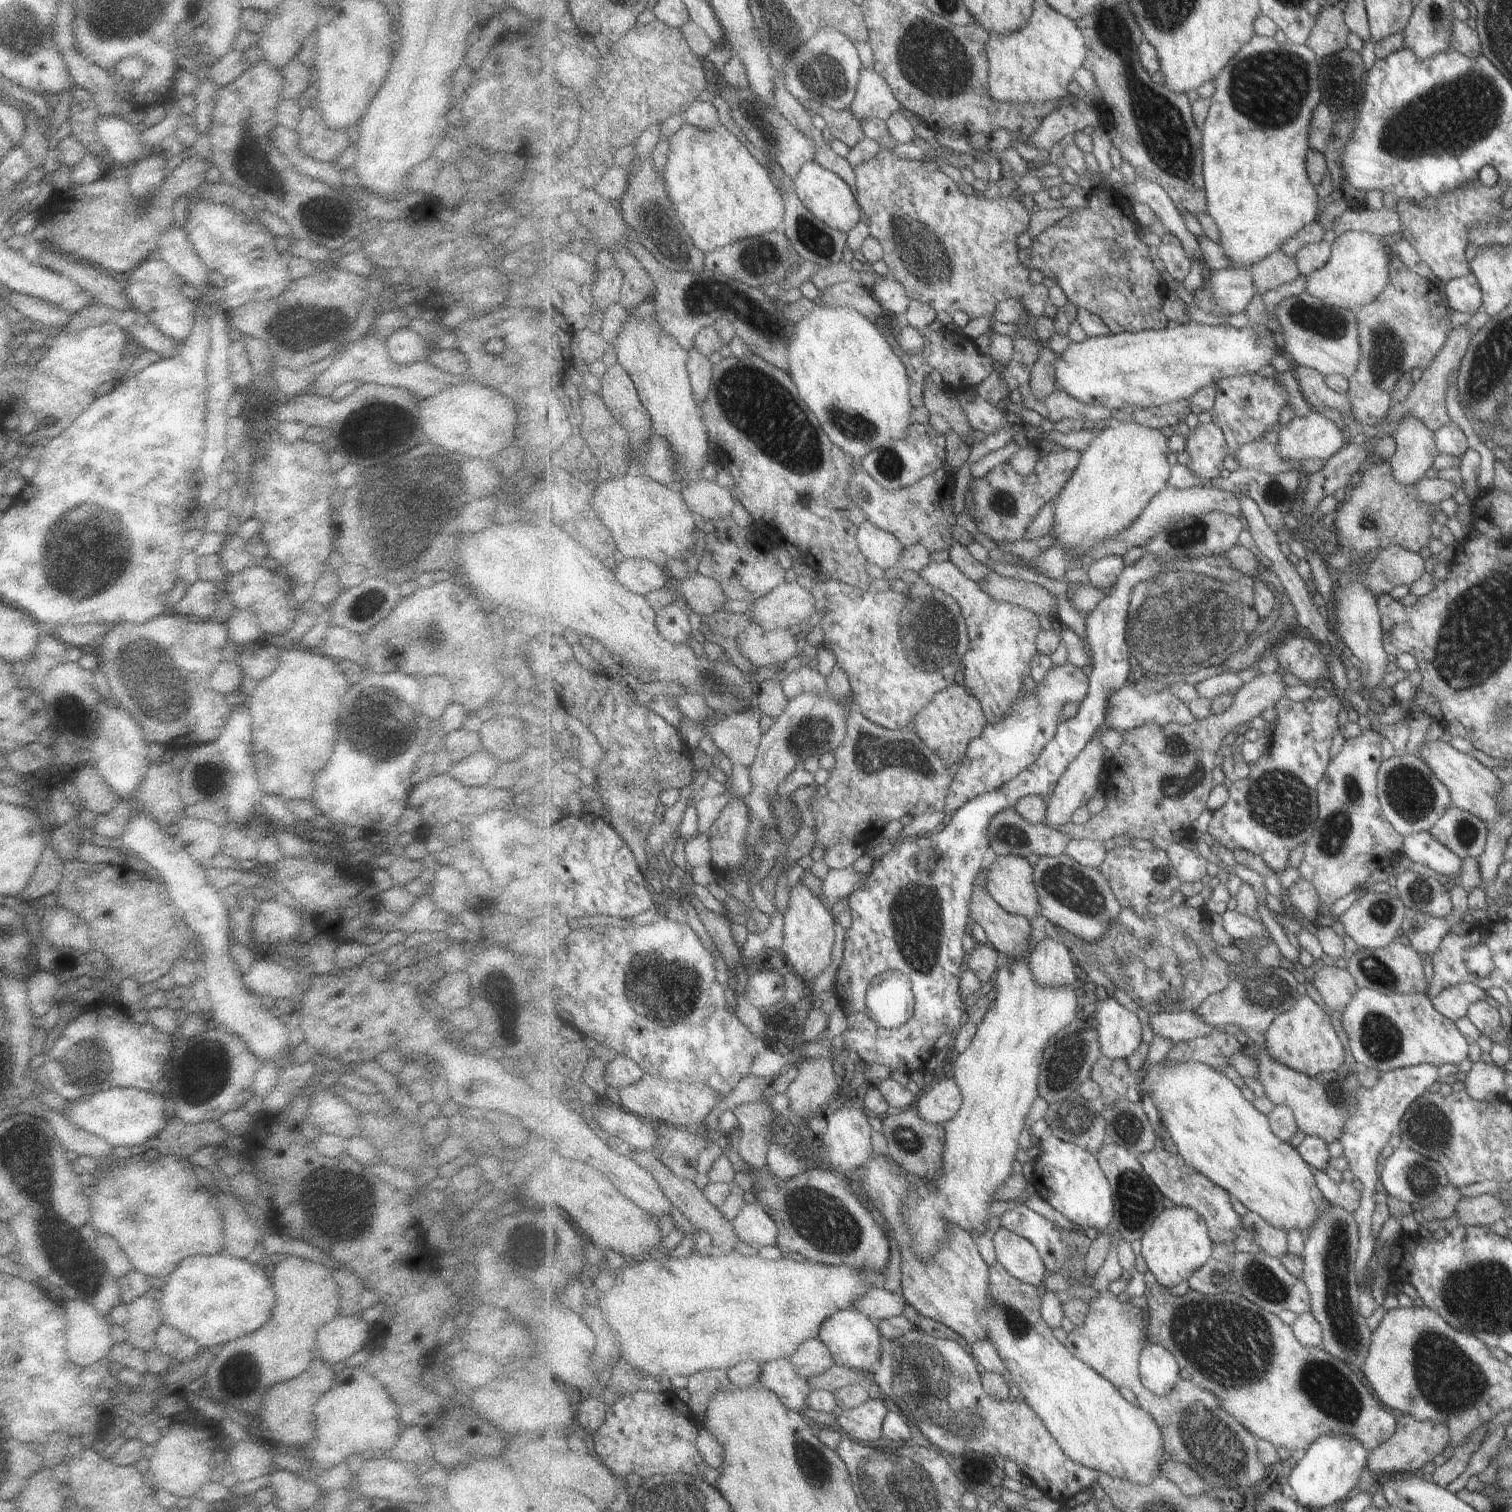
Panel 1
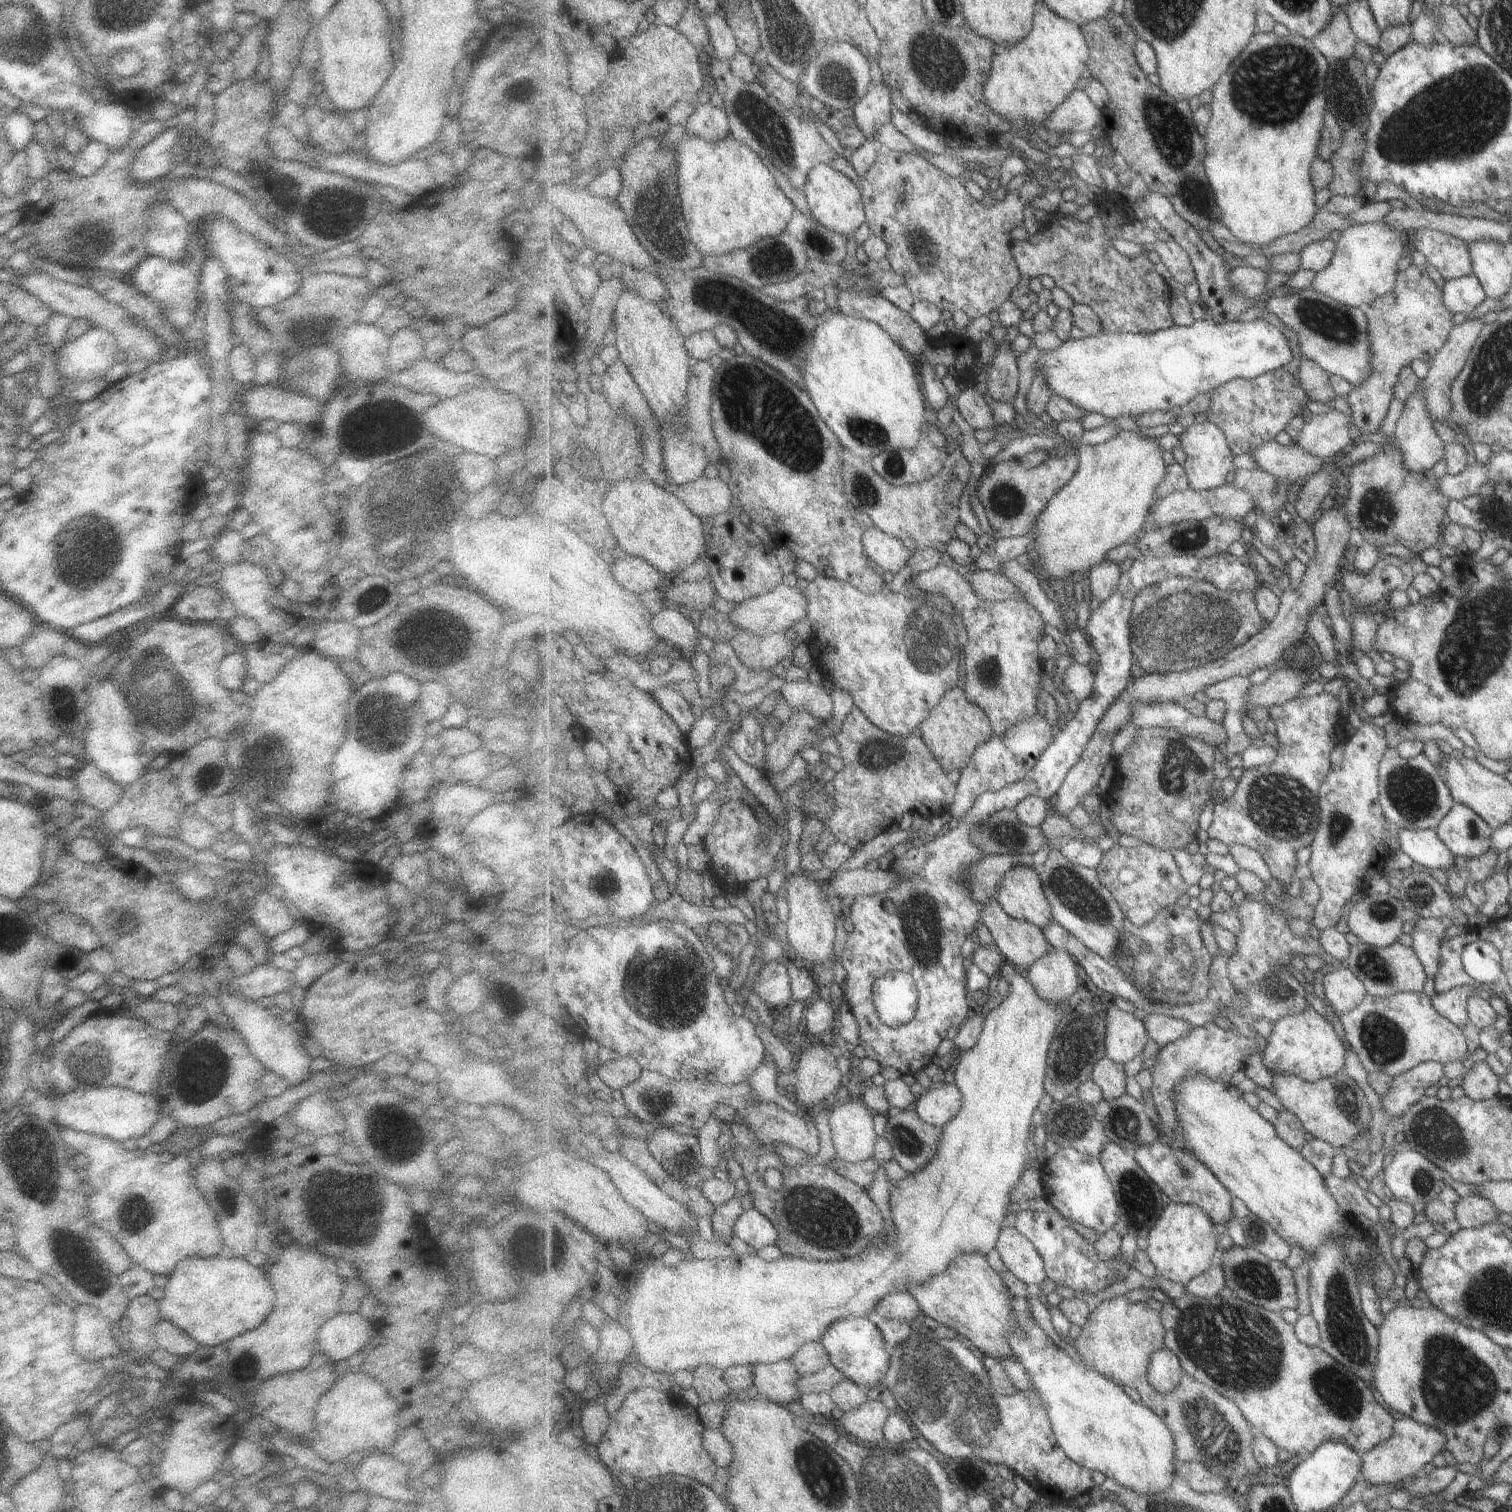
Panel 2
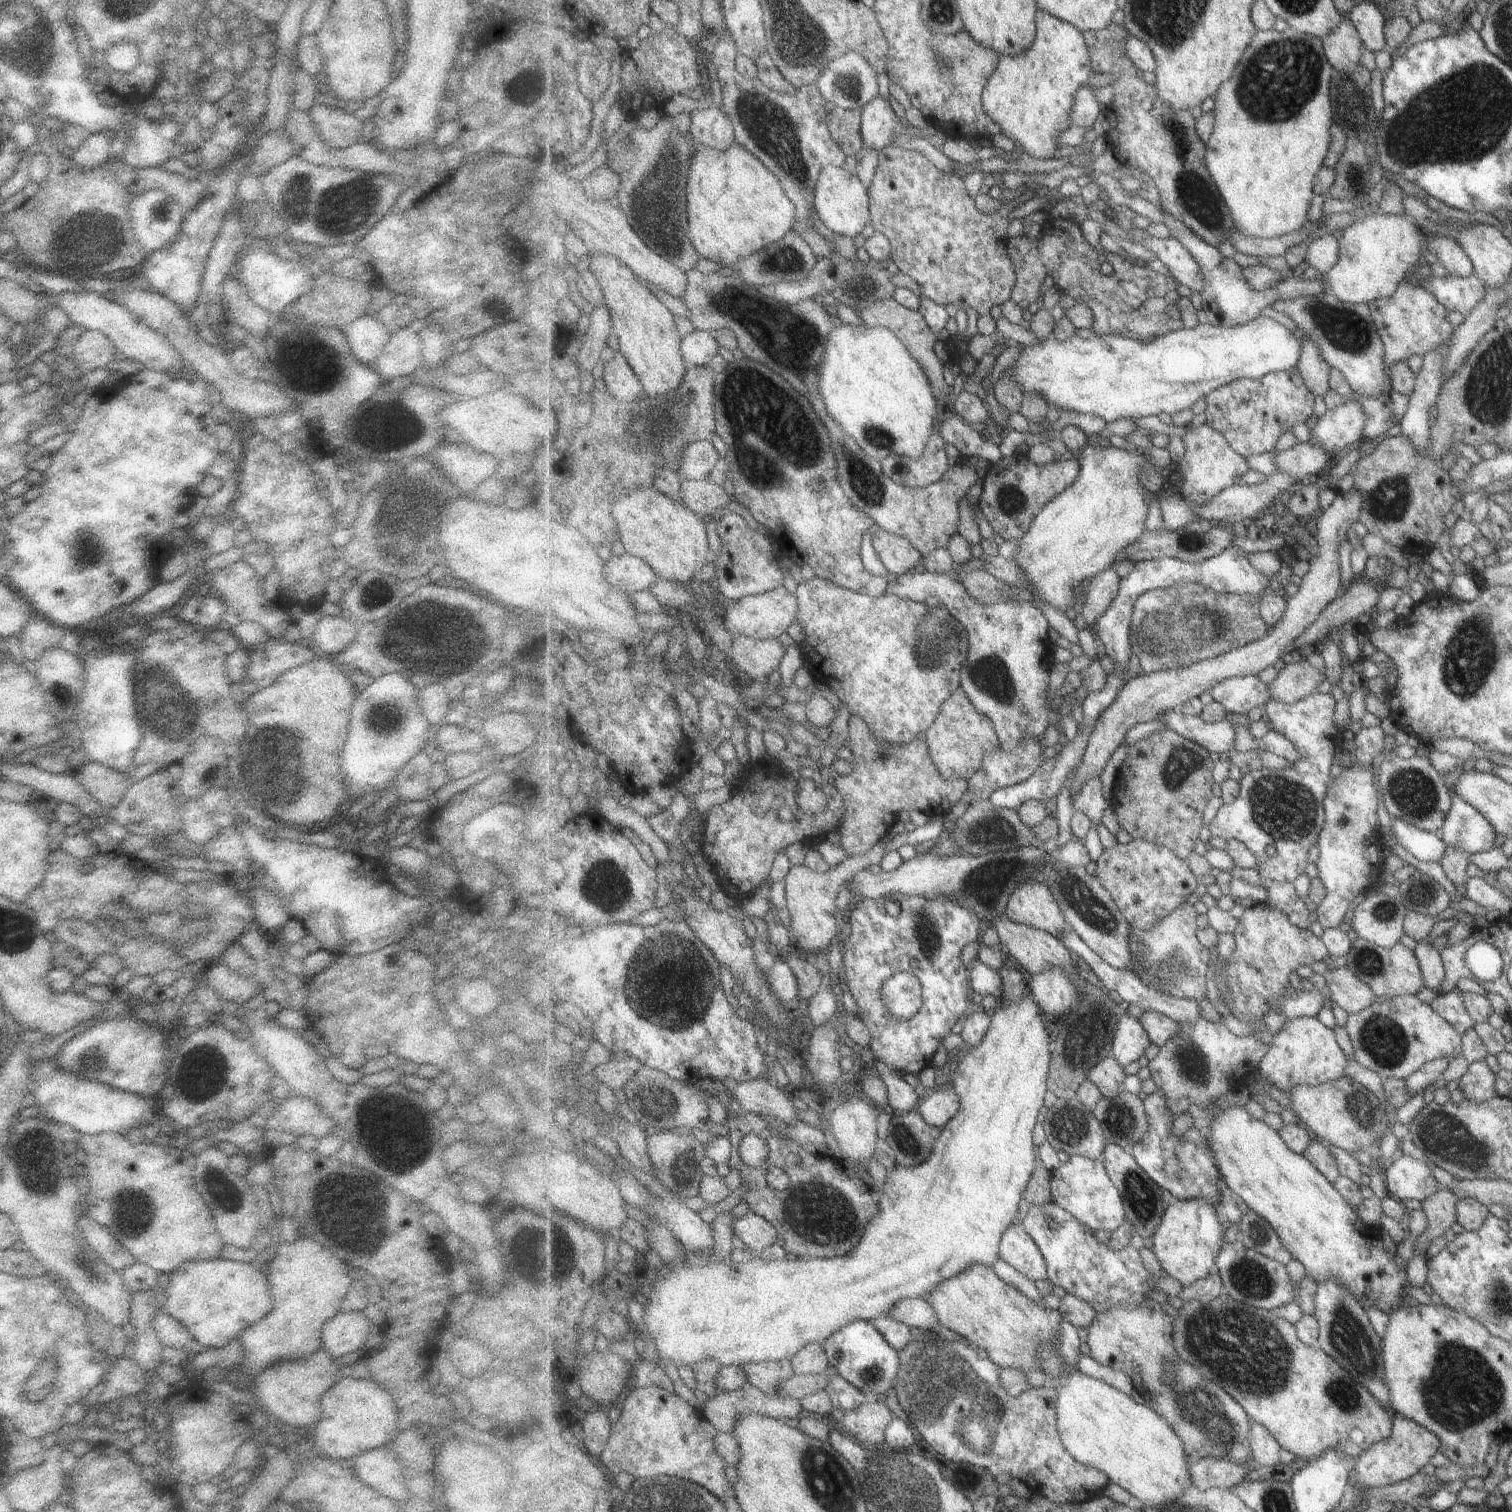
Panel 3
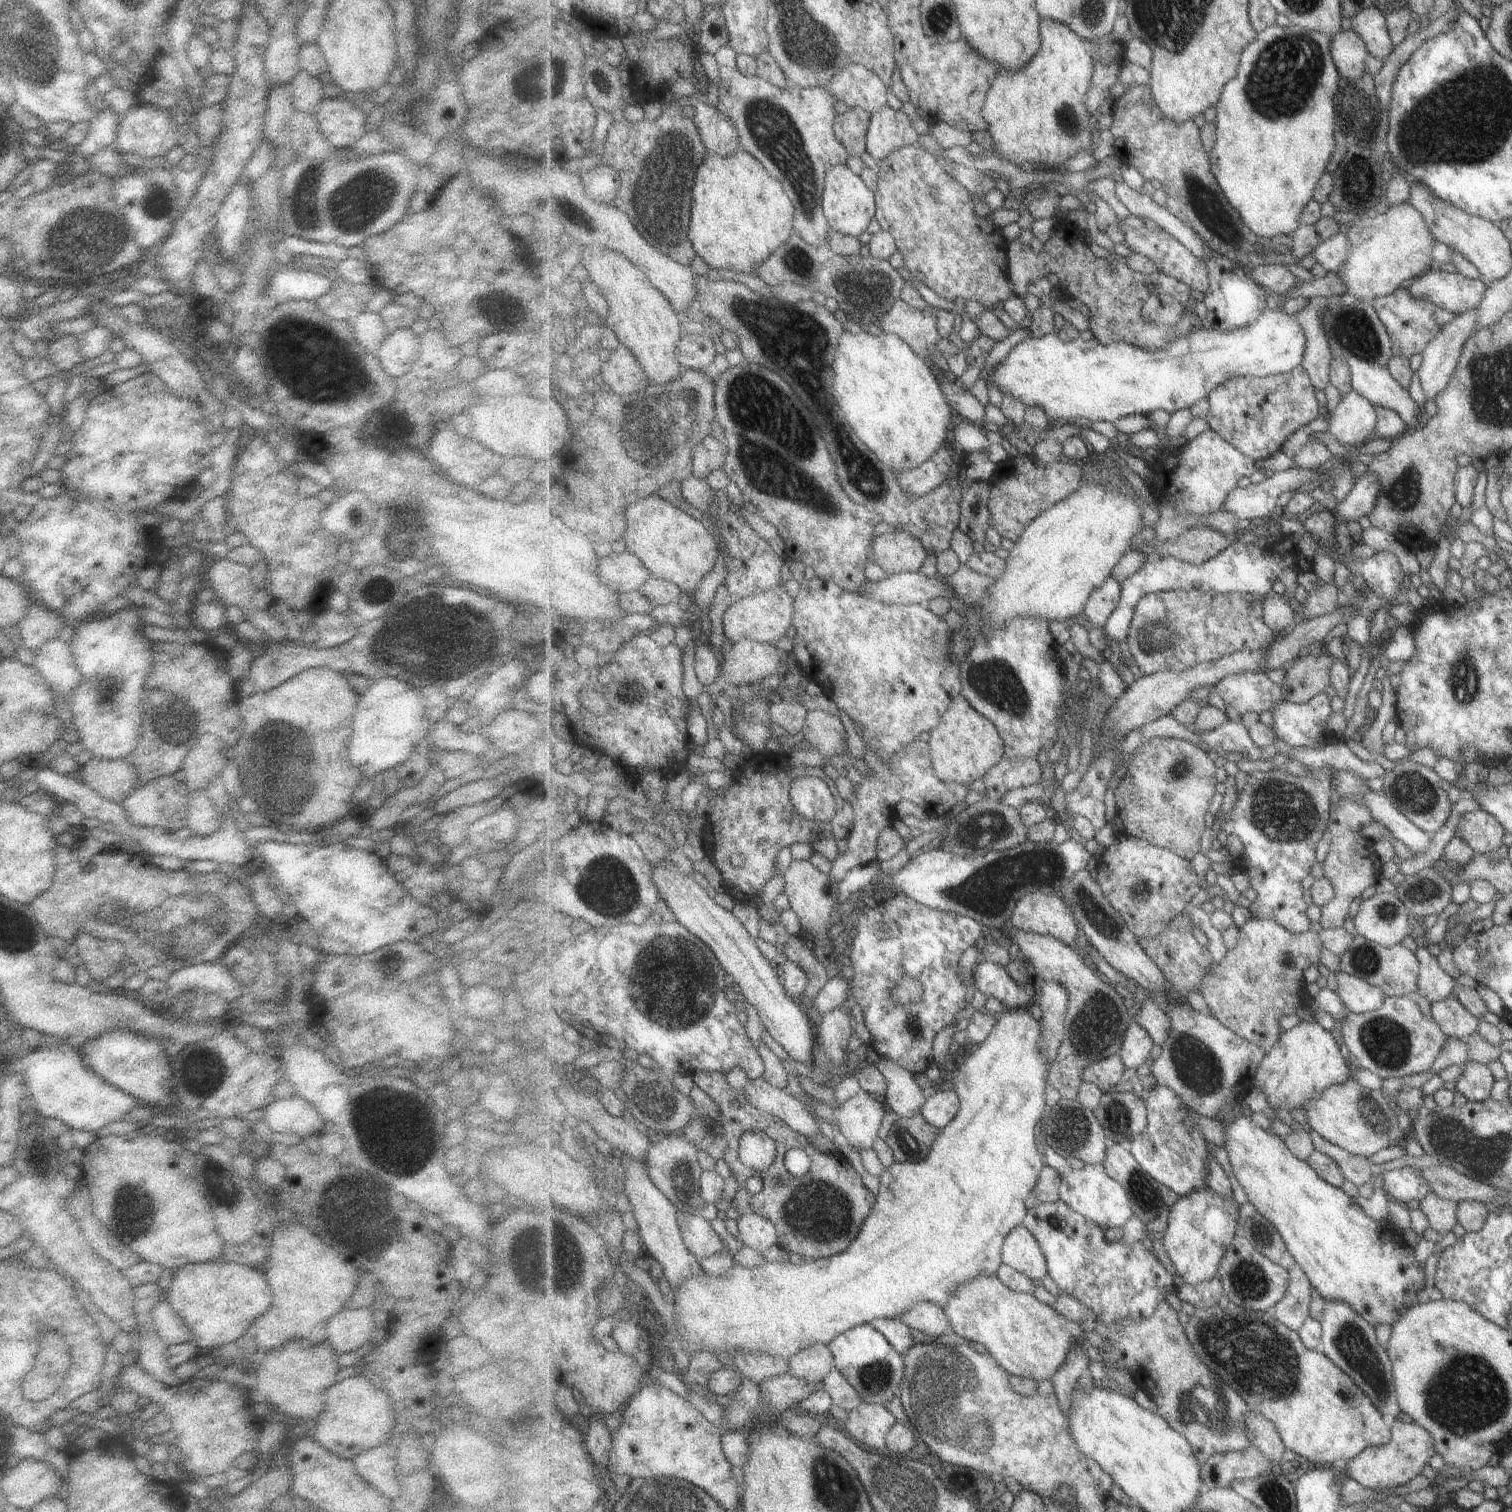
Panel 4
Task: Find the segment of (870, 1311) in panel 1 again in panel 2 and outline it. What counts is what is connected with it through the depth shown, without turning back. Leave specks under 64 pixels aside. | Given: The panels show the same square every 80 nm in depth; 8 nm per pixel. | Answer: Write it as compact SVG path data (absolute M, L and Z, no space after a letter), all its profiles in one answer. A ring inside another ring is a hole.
M899 1291L884 1296L868 1318L876 1324L882 1319L897 1319L914 1324L921 1314L925 1315L917 1299L908 1291Z

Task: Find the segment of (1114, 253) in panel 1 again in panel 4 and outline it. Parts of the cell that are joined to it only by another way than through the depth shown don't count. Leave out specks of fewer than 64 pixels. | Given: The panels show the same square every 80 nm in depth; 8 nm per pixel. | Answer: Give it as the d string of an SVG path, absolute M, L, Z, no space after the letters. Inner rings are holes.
M1070 221L1065 224L1059 224L1057 226L1057 232L1055 236L1048 242L1046 242L1042 248L1042 251L1037 254L1030 248L1027 248L1025 242L1020 241L1019 237L1013 242L1009 242L1008 245L1008 278L1012 283L1012 288L1015 295L1020 297L1030 290L1037 290L1043 287L1045 276L1047 274L1055 273L1060 278L1059 286L1065 292L1066 297L1078 298L1084 308L1090 313L1090 330L1098 341L1103 344L1109 344L1117 341L1125 341L1126 343L1137 345L1144 349L1162 349L1170 344L1172 340L1176 340L1178 336L1186 335L1190 331L1187 328L1195 328L1194 322L1181 322L1179 326L1167 325L1163 323L1145 322L1141 318L1141 308L1145 304L1145 300L1149 296L1155 294L1170 294L1179 302L1183 302L1185 305L1191 305L1191 287L1176 278L1170 277L1165 273L1155 271L1151 274L1145 274L1131 270L1127 264L1125 264L1125 257L1115 254L1110 254L1107 258L1097 258L1093 254L1093 250L1088 245L1086 232L1083 232L1075 224Z

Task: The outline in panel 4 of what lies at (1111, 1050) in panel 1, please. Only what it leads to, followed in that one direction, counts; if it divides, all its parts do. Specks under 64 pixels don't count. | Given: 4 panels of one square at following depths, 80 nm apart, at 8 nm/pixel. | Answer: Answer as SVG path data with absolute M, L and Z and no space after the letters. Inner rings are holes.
M1135 1022L1127 1027L1122 1049L1118 1052L1127 1068L1141 1068L1143 1064L1151 1064L1151 1050L1156 1042L1153 1037L1139 1023Z

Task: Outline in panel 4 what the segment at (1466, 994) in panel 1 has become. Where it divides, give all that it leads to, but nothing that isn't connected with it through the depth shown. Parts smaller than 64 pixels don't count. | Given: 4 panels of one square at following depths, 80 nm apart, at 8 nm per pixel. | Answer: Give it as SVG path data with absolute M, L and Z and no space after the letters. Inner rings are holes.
M1453 995L1431 1004L1432 1016L1440 1024L1451 1041L1459 1041L1463 1035L1471 1035L1480 1020L1472 1016Z

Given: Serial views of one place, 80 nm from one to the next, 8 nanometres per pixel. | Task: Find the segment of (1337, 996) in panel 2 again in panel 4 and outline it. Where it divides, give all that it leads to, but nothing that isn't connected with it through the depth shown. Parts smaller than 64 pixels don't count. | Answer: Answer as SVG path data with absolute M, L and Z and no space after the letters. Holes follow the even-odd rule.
M1341 970L1336 972L1336 982L1338 988L1335 991L1342 996L1344 1003L1353 1013L1374 1011L1383 1006L1388 998L1382 988Z

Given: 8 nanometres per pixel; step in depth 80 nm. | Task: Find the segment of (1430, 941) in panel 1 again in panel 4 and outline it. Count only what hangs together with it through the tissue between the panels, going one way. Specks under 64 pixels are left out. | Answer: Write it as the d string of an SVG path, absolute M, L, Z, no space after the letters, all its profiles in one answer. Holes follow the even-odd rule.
M1419 947L1415 952L1420 959L1420 982L1416 996L1423 996L1431 1004L1445 1000L1454 987L1451 979L1437 962L1437 957L1431 956L1427 947Z

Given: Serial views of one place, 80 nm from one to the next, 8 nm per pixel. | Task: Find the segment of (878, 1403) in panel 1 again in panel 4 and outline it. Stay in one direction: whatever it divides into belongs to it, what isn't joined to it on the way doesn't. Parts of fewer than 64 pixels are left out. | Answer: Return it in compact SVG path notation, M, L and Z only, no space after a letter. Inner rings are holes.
M861 1403L859 1408L853 1409L844 1426L847 1432L863 1442L863 1446L871 1446L872 1450L887 1451L888 1434L897 1424L897 1418L877 1403Z

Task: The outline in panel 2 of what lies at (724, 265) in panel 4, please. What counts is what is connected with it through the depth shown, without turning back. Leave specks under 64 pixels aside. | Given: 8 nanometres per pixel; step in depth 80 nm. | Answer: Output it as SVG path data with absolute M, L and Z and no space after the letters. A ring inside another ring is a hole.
M686 131L675 148L677 178L681 204L685 208L685 220L689 220L688 229L693 242L698 249L701 248L702 253L705 252L705 256L721 256L746 249L765 237L775 238L786 230L796 211L795 204L787 199L771 170L749 145L733 136L713 143Z

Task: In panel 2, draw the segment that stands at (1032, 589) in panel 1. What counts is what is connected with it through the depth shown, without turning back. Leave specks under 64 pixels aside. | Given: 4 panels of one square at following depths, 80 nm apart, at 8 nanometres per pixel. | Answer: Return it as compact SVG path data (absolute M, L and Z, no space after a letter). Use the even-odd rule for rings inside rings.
M983 569L981 571L973 571L967 578L981 598L993 602L1025 599L1019 587L1001 573Z

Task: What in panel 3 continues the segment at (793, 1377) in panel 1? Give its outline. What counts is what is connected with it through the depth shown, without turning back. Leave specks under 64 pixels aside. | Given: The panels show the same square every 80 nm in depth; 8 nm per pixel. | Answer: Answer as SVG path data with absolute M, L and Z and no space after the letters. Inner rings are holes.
M790 1359L776 1361L751 1361L739 1365L746 1372L748 1382L764 1393L775 1395L782 1380L794 1375Z

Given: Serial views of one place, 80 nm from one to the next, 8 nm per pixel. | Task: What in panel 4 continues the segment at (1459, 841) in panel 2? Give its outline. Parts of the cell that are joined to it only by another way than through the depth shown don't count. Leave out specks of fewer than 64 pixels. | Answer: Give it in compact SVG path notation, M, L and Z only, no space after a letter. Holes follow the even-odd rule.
M1483 809L1465 812L1458 822L1454 835L1468 844L1475 855L1497 850L1506 833L1495 818Z

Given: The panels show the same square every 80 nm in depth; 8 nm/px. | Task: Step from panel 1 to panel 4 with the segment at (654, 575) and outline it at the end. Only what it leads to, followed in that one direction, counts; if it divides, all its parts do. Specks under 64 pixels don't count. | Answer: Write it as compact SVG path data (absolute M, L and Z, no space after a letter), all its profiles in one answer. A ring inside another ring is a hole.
M627 550L601 558L597 568L601 582L619 590L619 593L639 591L653 575L638 556Z

